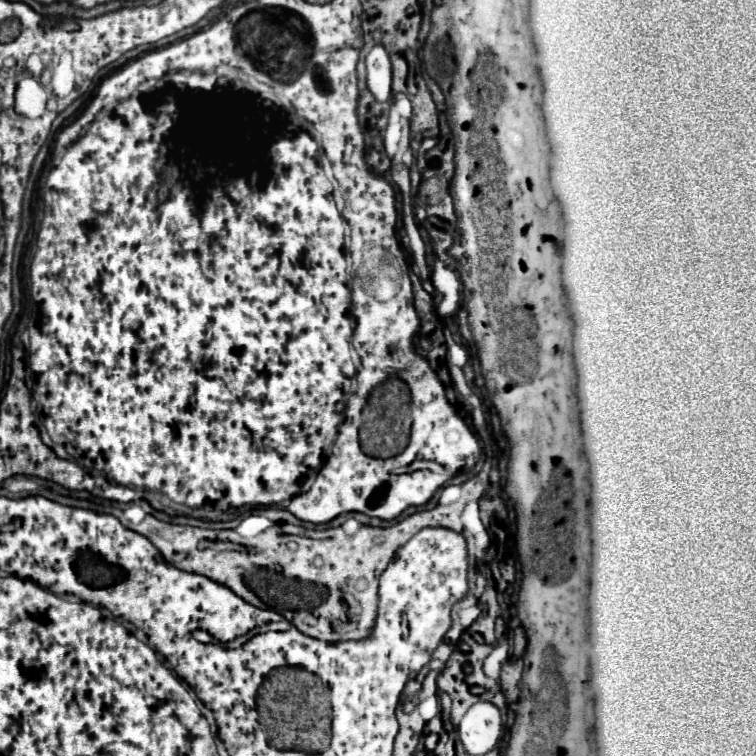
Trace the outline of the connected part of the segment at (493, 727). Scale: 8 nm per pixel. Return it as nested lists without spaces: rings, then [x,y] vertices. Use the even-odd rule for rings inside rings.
[[[474,703],[458,725],[460,741],[470,755],[492,751],[502,735],[500,711],[492,703]]]

